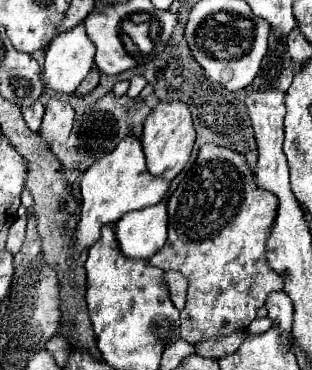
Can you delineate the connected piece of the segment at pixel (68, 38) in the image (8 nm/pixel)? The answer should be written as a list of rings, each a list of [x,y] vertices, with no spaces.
[[[84,24],[58,34],[46,48],[44,82],[50,90],[70,96],[94,66],[92,40],[84,32]]]

